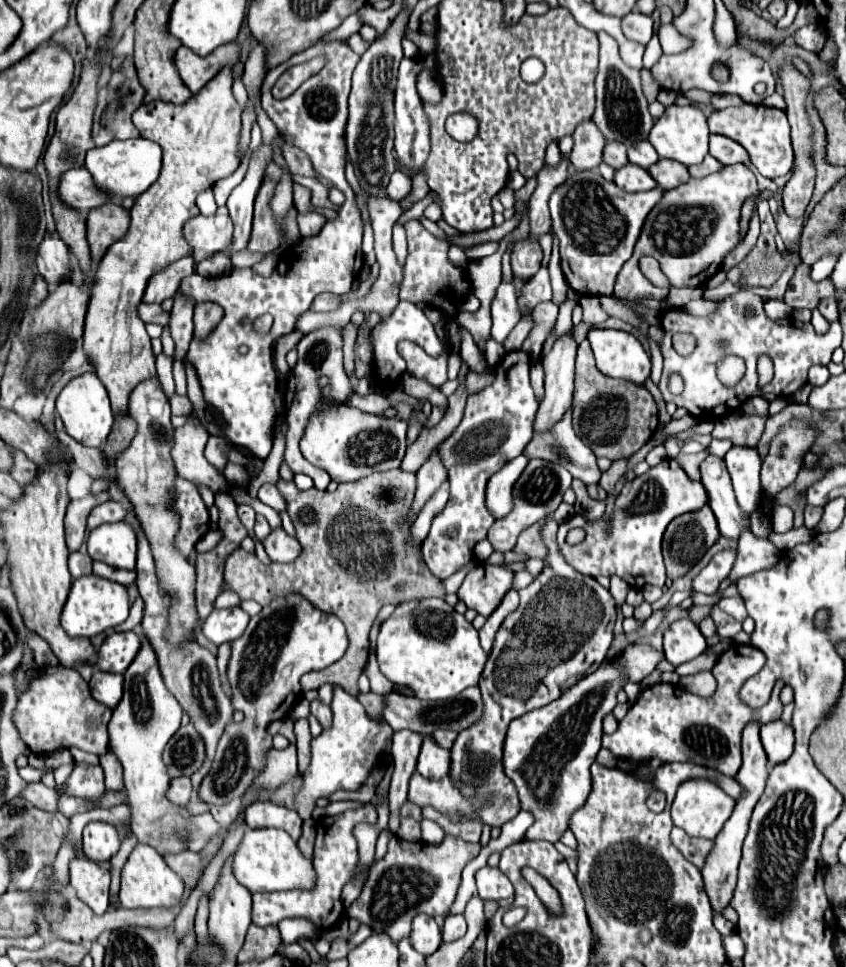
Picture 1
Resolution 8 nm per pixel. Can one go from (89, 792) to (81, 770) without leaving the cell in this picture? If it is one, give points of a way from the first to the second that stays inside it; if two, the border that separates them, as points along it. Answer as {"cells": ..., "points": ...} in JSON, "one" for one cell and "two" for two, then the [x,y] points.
{"cells":"one","points":[[76,786]]}

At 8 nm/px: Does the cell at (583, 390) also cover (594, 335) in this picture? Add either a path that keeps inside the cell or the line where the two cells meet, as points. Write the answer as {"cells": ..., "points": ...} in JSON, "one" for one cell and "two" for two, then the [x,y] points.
{"cells":"two","points":[[587,340],[587,342],[590,342],[597,368],[604,375],[616,379],[625,379],[627,382],[634,383],[635,386],[645,387]]}

